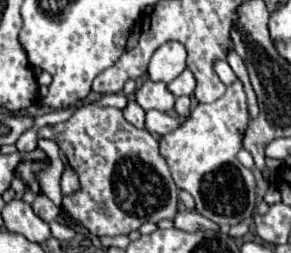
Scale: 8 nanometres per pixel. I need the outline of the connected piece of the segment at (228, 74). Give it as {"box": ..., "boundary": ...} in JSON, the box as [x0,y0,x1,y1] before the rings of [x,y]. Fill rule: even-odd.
{"box":[215,60,235,84],"boundary":[[[217,60],[217,62],[215,62],[215,70],[217,70],[219,78],[221,78],[225,84],[231,84],[233,78],[235,78],[235,74],[233,74],[233,70],[231,70],[229,66],[223,66],[223,64],[227,64],[227,62],[225,62],[225,60]]]}

